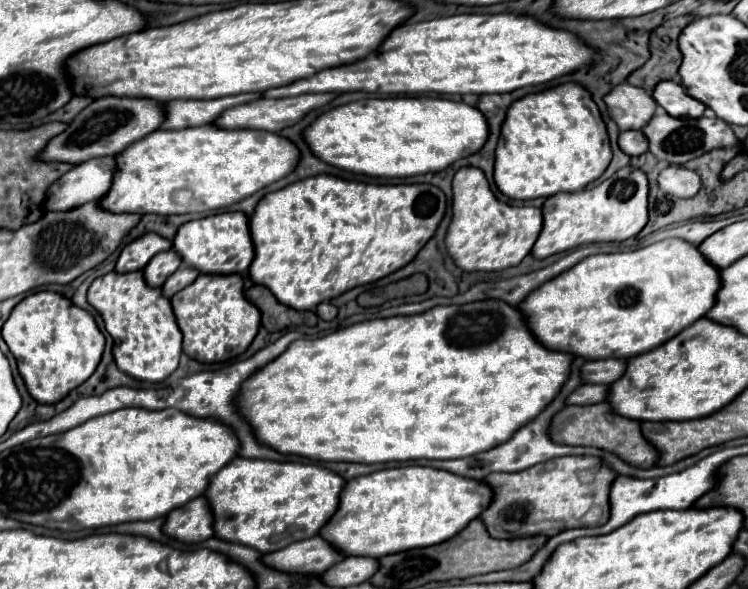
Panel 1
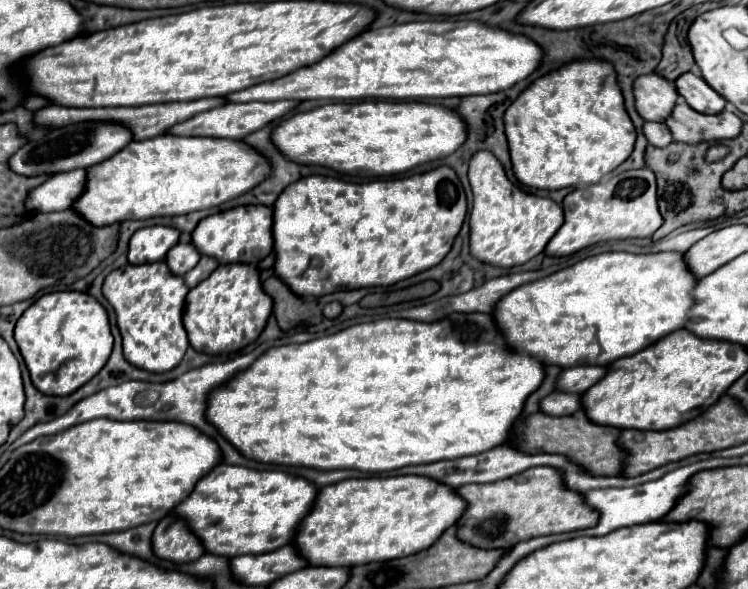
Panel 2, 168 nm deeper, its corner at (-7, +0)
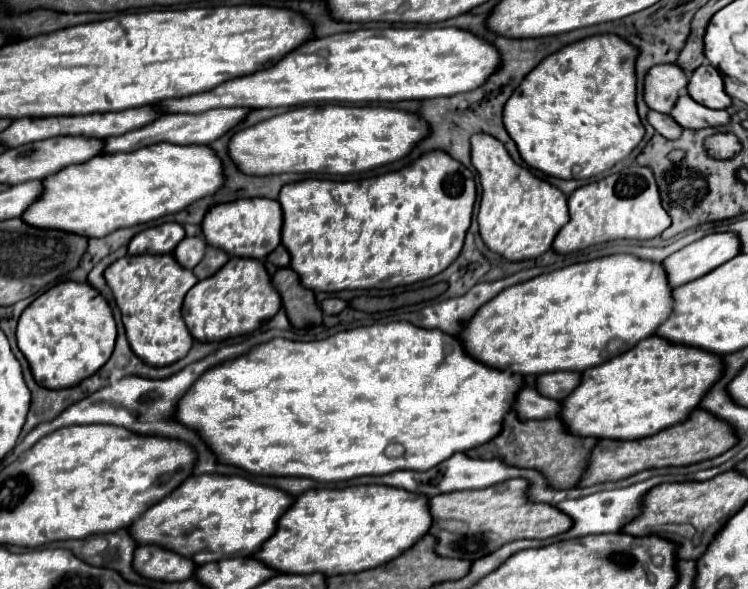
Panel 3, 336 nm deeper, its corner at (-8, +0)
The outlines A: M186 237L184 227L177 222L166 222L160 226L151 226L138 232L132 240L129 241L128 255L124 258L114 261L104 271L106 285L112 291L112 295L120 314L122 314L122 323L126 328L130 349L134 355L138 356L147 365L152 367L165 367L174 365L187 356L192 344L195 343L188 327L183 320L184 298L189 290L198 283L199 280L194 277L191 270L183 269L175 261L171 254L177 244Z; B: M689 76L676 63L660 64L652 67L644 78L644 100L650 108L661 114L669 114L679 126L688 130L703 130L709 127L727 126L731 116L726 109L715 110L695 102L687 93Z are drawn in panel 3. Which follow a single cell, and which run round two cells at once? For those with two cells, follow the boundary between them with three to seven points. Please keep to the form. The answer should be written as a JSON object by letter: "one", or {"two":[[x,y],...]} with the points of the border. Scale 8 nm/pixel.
{"A":{"two":[[170,253],[149,253],[128,255]]},"B":{"two":[[686,93],[682,93],[677,98],[670,114]]}}

